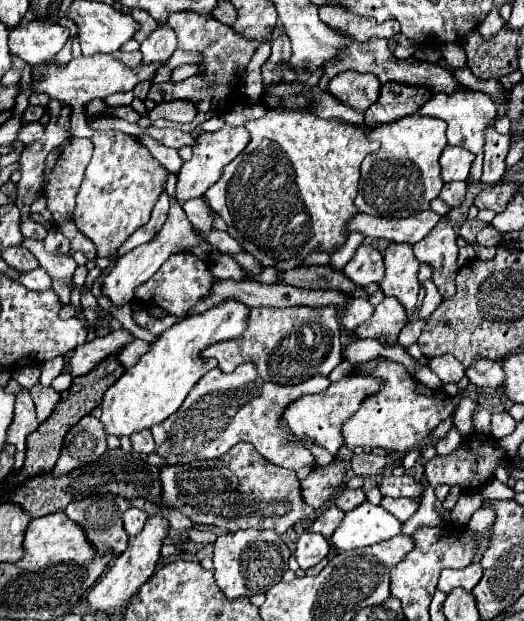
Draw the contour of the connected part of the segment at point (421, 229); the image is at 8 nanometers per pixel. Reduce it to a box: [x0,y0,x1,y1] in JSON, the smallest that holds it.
[346,210,440,244]

